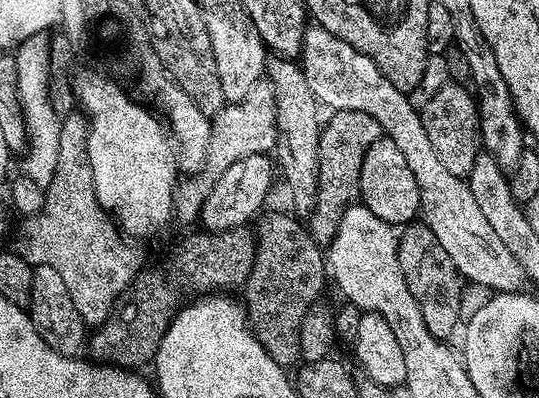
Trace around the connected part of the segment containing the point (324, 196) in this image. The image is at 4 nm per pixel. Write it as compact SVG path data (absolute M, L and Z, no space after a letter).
M332 111L329 116L328 123L326 119L320 132L316 204L306 219L312 238L321 245L331 242L344 211L359 200L362 157L366 157L366 149L374 145L374 141L382 138L378 121L374 121L370 113Z

